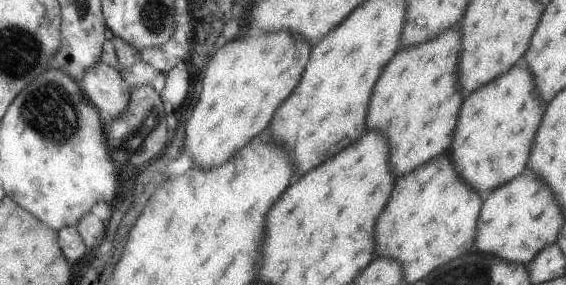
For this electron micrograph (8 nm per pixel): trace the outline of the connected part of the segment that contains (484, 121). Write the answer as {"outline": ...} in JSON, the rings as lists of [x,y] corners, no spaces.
{"outline":[[[527,66],[499,75],[485,88],[477,88],[460,108],[451,150],[448,152],[460,177],[485,196],[527,170],[536,132],[547,110],[536,92],[535,77]]]}

